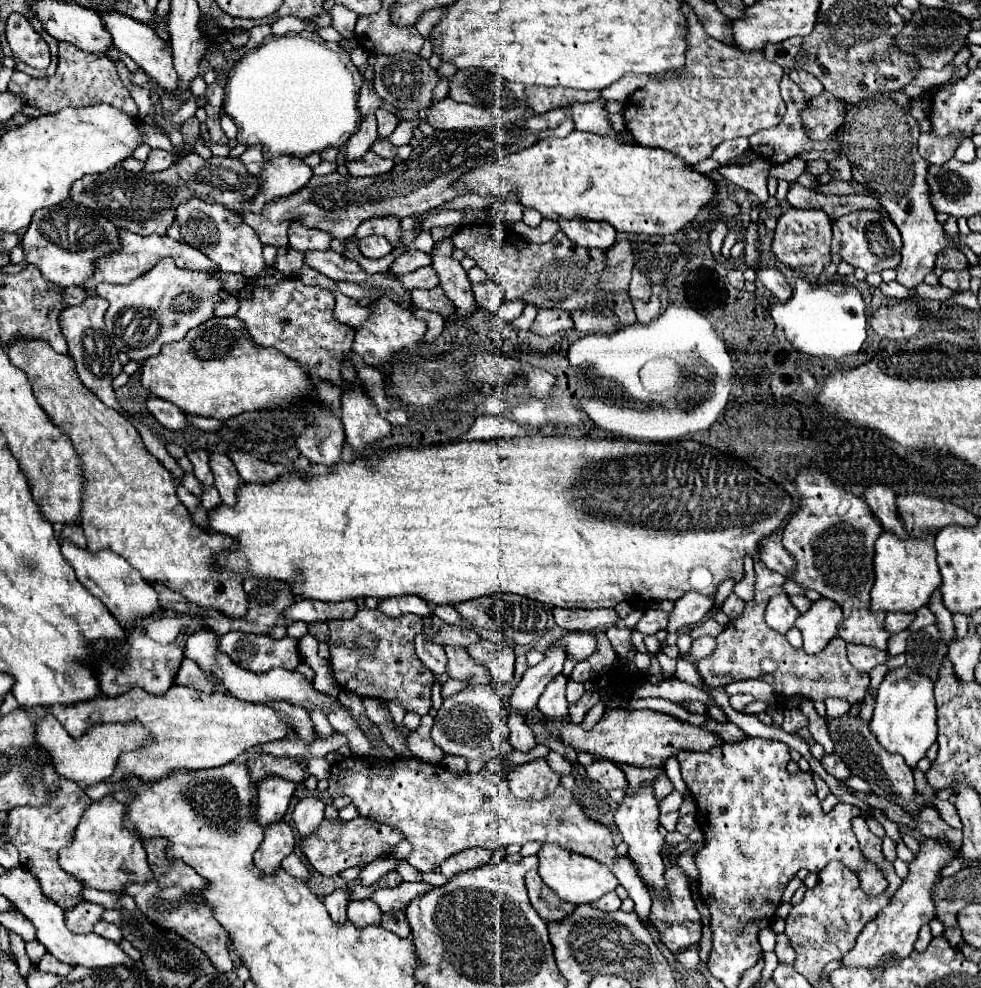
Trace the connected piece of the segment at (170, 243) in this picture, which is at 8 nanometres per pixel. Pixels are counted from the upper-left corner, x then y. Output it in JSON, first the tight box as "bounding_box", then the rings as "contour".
{"bounding_box":[82,230,216,292],"contour":[[[120,230],[118,232],[118,238],[120,238],[120,244],[122,248],[118,252],[112,252],[110,256],[102,256],[96,260],[96,268],[94,268],[94,276],[90,280],[86,280],[86,284],[82,284],[84,290],[88,292],[94,292],[96,286],[100,282],[110,282],[110,284],[130,284],[132,280],[136,280],[138,276],[146,274],[150,268],[154,268],[154,264],[164,258],[164,256],[172,256],[176,260],[176,264],[180,268],[188,268],[188,270],[210,270],[210,268],[216,268],[216,264],[204,256],[200,250],[188,246],[188,244],[180,244],[176,240],[172,240],[170,236],[138,236],[138,234],[132,234],[132,232],[126,232],[126,230]]]}

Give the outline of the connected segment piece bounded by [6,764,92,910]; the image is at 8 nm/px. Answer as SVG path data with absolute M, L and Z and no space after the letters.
M46 764L44 766L44 778L56 786L56 798L52 800L52 804L46 806L20 806L20 808L12 808L8 812L8 832L6 838L20 848L20 858L28 858L26 866L32 874L38 876L40 886L44 890L44 894L48 894L56 904L60 904L60 908L68 910L74 908L76 904L82 902L82 884L78 884L78 880L74 880L74 876L66 876L66 872L62 872L60 864L58 864L58 850L66 844L70 844L74 830L80 822L82 812L90 806L90 798L84 794L84 790L74 784L72 780L60 778L56 772L52 772L52 768Z

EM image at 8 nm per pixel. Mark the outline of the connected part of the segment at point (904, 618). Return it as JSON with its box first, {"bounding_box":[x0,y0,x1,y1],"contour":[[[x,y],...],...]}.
{"bounding_box":[886,612,916,634],"contour":[[[896,612],[896,614],[888,614],[886,616],[886,630],[890,632],[890,634],[898,634],[898,632],[902,632],[902,630],[906,630],[912,622],[914,622],[914,618],[916,618],[916,614],[904,614],[904,612]]]}

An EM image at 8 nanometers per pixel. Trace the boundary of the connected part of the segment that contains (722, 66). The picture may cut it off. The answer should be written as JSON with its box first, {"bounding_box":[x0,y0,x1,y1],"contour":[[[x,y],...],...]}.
{"bounding_box":[624,4,786,164],"contour":[[[682,4],[682,14],[686,16],[686,74],[682,72],[666,72],[666,74],[654,74],[650,76],[650,82],[636,90],[624,108],[624,120],[628,132],[634,136],[634,140],[642,146],[656,146],[662,150],[668,150],[672,154],[682,156],[686,164],[698,164],[704,158],[710,158],[714,148],[724,142],[738,136],[752,136],[758,130],[766,130],[778,124],[782,120],[786,106],[780,96],[780,78],[784,76],[784,70],[780,64],[774,64],[766,60],[760,52],[742,52],[730,44],[718,42],[712,36],[704,32],[702,22],[694,14],[694,10],[688,4]]]}

